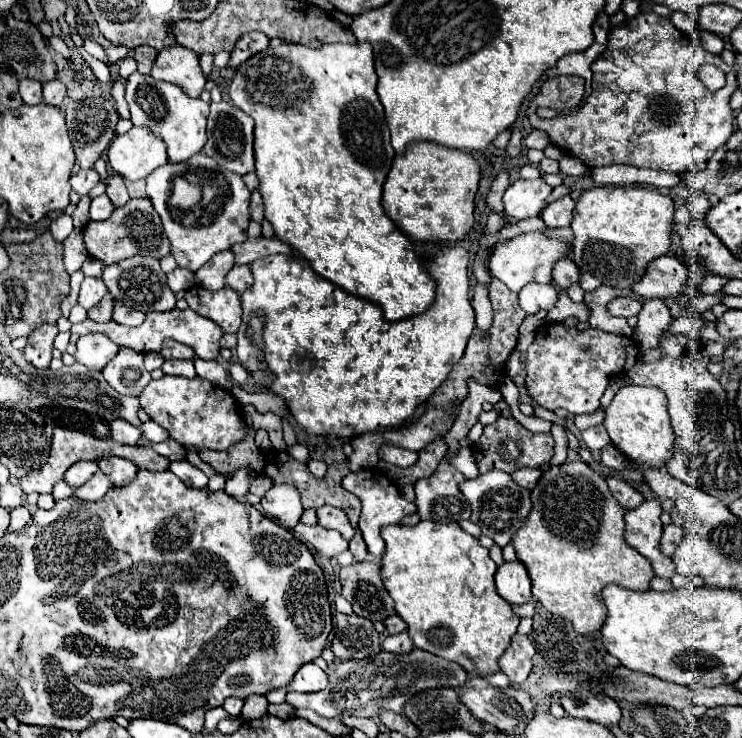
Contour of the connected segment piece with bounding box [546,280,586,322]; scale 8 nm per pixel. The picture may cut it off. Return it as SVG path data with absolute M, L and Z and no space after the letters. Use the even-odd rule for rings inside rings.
M552 280L552 286L554 286L556 292L558 292L558 302L556 302L554 310L550 310L550 312L546 314L546 322L564 322L564 320L570 318L570 316L576 316L580 322L586 322L586 310L582 310L582 304L574 304L574 302L568 298L566 290L560 288L554 280Z

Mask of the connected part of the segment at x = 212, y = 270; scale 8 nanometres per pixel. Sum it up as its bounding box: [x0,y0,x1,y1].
[196,250,232,292]

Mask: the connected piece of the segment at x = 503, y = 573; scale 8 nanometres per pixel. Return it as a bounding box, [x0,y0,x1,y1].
[494,560,532,604]

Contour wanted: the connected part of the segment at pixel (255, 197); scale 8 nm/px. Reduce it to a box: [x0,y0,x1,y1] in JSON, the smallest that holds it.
[250,190,264,222]

